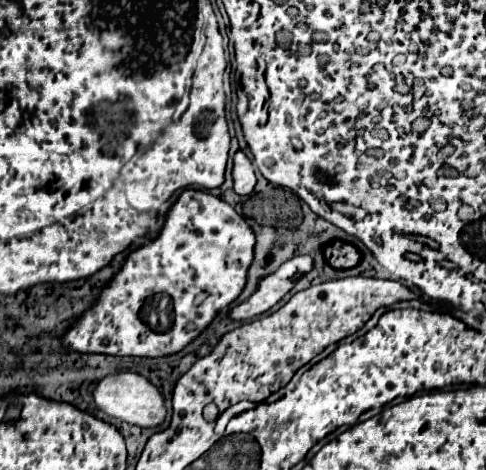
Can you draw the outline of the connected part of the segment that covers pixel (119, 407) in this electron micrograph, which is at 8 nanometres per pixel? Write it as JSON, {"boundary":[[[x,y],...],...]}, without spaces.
{"boundary":[[[114,373],[114,375],[106,375],[104,379],[100,379],[94,387],[94,403],[100,411],[104,411],[110,417],[122,419],[130,425],[140,425],[140,427],[158,427],[164,417],[166,417],[166,407],[162,401],[162,395],[158,393],[158,389],[142,375],[138,373]]]}

